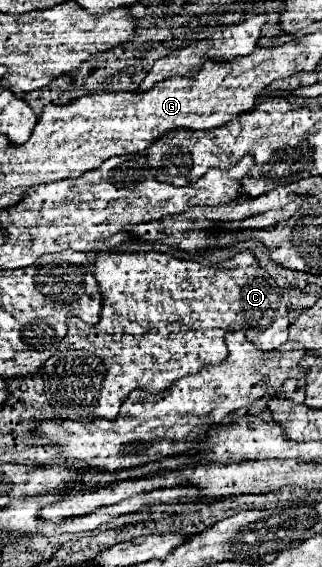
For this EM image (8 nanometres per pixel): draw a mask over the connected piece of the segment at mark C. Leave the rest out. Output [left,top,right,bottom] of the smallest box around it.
[42,249,290,419]

